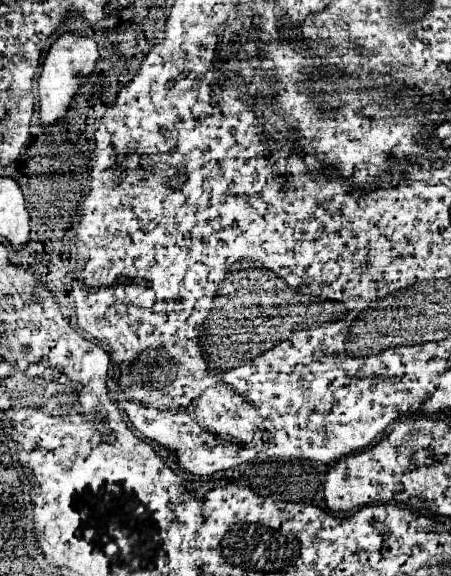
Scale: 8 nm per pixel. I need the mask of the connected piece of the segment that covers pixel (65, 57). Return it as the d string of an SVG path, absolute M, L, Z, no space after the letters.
M66 31L56 37L52 47L48 49L40 79L38 79L38 99L40 99L40 125L50 125L64 117L70 101L78 93L82 83L80 75L90 75L98 61L98 45L92 37L82 35L78 31Z

